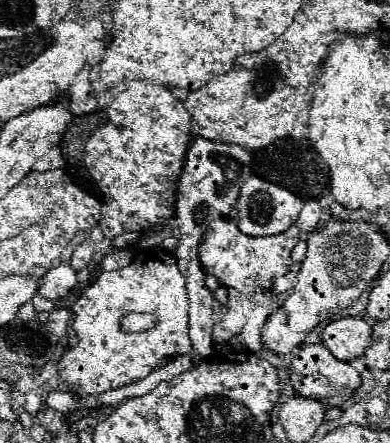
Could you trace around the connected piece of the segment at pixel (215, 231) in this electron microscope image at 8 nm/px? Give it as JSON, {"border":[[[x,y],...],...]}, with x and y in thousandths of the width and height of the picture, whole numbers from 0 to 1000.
{"border":[[[569,490],[533,512],[508,567],[508,585],[528,616],[559,625],[574,639],[574,648],[585,652],[585,693],[590,693],[595,684],[626,679],[651,661],[677,661],[692,630],[744,616],[744,603],[754,594],[744,585],[744,571],[764,544],[764,530],[769,530],[769,517],[749,508],[744,517],[713,530],[641,535],[615,526],[590,494]]]}

